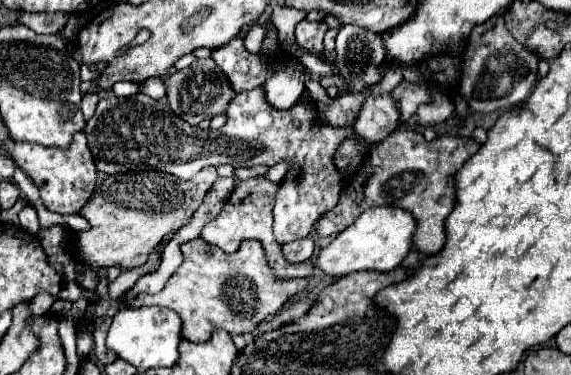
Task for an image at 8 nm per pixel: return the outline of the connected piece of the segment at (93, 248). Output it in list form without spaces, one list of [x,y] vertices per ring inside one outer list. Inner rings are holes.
[[[214,167],[202,169],[190,181],[180,181],[168,173],[158,171],[104,177],[94,195],[78,211],[78,215],[90,223],[90,229],[76,233],[76,259],[92,269],[118,267],[128,271],[144,265],[150,251],[164,235],[174,233],[188,223],[194,211],[202,205],[202,199],[214,181]]]

